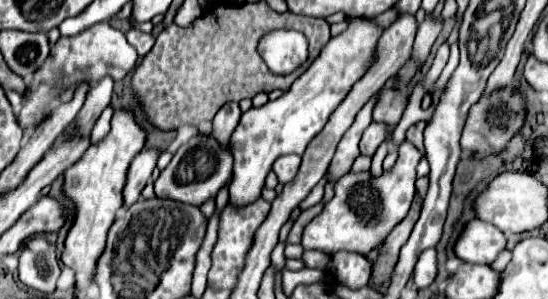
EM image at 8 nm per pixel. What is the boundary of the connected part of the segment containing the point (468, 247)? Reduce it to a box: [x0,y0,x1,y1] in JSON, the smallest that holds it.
[455,220,507,264]

